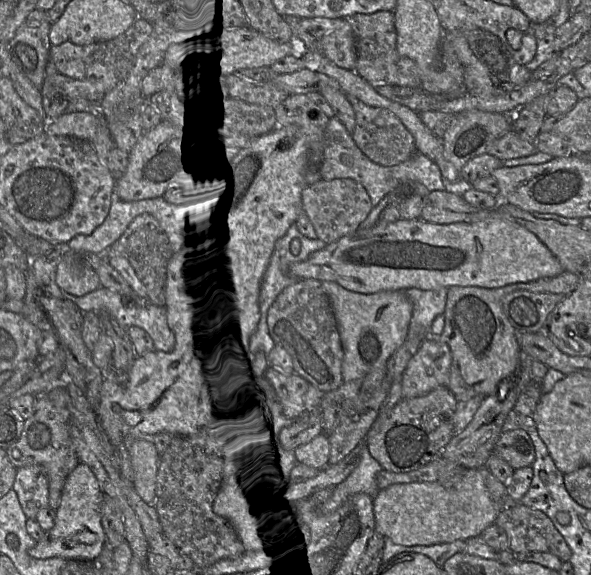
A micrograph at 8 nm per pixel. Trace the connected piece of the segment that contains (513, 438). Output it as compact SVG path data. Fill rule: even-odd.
M524 429L503 432L495 444L493 454L514 470L531 467L535 460L533 443Z

